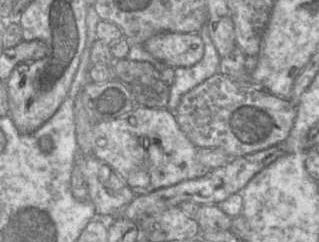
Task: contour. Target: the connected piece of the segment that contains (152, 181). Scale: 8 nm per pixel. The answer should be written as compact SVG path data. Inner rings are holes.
M137 106L118 119L98 121L91 133L92 155L106 162L135 195L145 195L159 188L206 175L210 169L199 162L197 149L167 107Z

